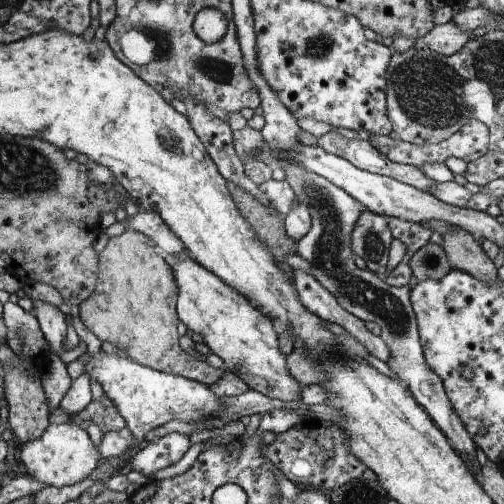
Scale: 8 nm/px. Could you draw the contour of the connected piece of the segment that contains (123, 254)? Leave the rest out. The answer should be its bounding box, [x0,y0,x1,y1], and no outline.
[79,228,227,385]

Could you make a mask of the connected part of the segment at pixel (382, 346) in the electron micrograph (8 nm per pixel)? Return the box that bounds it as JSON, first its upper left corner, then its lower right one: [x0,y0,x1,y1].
[293,269,390,363]

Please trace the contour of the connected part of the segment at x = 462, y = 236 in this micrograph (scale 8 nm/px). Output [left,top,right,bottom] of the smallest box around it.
[442,227,502,284]

